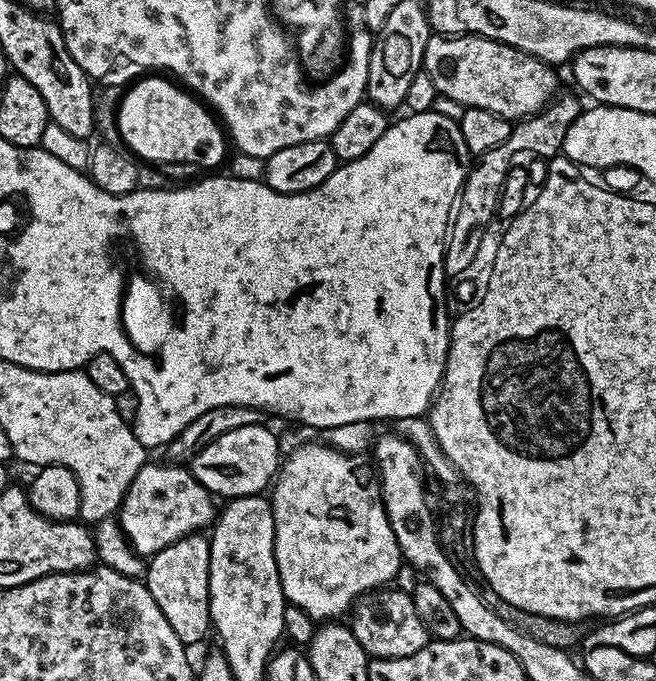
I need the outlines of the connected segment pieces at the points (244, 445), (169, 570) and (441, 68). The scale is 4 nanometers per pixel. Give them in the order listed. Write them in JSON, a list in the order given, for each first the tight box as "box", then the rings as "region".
[{"box":[190,424,282,497],"region":[[[266,424],[241,426],[238,430],[230,430],[230,434],[222,434],[222,438],[210,442],[210,446],[202,446],[202,450],[198,450],[190,462],[194,479],[217,497],[261,495],[273,483],[282,463],[279,435],[272,433]]]},{"box":[146,534,212,646],"region":[[[193,534],[174,541],[152,556],[146,564],[146,583],[150,598],[158,602],[158,610],[170,622],[174,634],[186,646],[200,644],[212,628],[210,618],[210,546],[209,537]]]},{"box":[423,34,557,122],"region":[[[433,34],[426,42],[423,72],[430,74],[437,93],[454,99],[465,108],[481,108],[504,116],[513,122],[543,112],[553,103],[556,95],[557,69],[550,64],[543,64],[538,58],[526,54],[517,48],[506,46],[497,40],[487,40],[481,36],[441,36]]]}]

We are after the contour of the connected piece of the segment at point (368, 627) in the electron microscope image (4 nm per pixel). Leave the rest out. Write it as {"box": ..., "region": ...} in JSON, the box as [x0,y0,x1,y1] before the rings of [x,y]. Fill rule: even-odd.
{"box":[351,586,430,658],"region":[[[385,586],[361,596],[351,609],[351,616],[354,638],[358,638],[364,651],[372,658],[406,658],[410,654],[418,654],[418,650],[422,650],[430,639],[429,630],[415,609],[413,597],[400,592],[395,586]]]}

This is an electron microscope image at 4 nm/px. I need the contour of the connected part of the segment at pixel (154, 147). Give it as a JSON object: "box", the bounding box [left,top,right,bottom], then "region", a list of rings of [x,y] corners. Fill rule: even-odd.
{"box":[116,74,226,170],"region":[[[156,74],[149,76],[152,76],[149,80],[138,81],[129,92],[127,89],[121,95],[120,108],[116,111],[120,139],[126,145],[127,151],[135,154],[141,161],[153,160],[156,164],[193,164],[196,168],[208,168],[204,170],[219,169],[216,167],[224,160],[226,132],[218,123],[217,117],[195,95],[189,94],[171,79],[159,80],[156,77],[159,75]]]}

